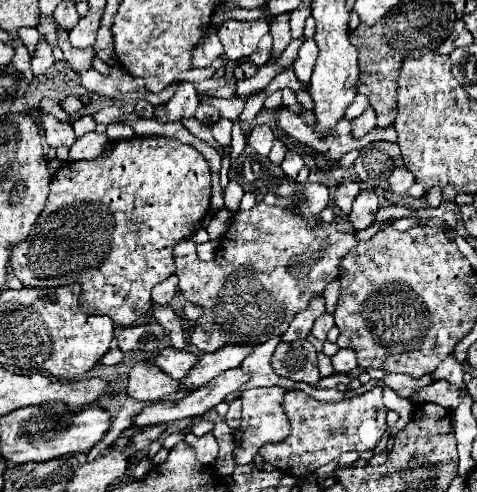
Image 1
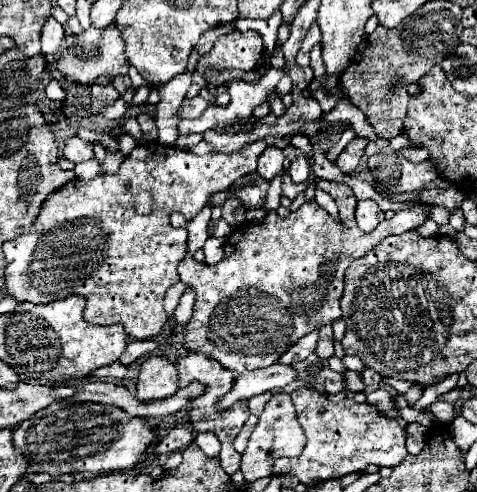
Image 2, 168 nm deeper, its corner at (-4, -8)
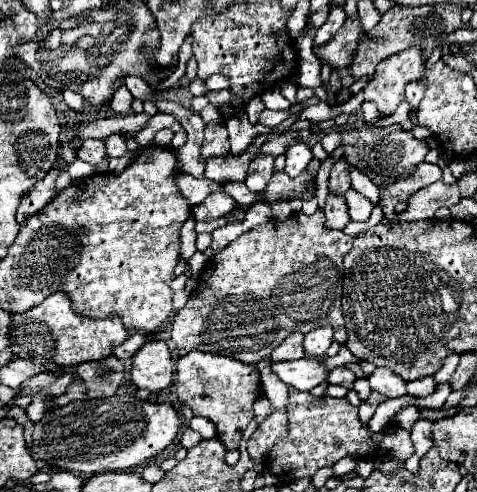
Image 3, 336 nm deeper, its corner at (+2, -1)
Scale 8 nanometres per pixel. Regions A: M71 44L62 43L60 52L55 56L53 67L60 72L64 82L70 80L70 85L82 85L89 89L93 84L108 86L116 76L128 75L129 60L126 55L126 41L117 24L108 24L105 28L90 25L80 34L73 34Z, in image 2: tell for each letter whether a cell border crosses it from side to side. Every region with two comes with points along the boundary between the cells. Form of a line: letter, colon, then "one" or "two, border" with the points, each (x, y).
A: one

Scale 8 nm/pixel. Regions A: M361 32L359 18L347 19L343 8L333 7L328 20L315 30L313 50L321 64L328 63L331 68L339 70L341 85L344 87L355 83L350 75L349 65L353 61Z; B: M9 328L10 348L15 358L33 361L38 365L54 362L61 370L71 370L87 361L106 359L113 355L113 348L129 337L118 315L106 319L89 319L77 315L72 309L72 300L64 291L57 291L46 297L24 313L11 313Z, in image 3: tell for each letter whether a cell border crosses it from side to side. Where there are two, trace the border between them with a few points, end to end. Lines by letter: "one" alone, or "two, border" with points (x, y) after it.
A: two, border (346, 17), (344, 24), (328, 40), (313, 46)
B: one

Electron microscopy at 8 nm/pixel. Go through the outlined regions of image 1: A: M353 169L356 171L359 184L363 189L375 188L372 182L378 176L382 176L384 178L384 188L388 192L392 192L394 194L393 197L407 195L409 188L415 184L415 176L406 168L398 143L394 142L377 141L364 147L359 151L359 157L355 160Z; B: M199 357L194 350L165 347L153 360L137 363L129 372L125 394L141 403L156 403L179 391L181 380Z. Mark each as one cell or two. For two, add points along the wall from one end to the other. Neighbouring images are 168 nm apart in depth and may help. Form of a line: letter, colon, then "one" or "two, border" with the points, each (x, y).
A: one
B: two, border (150, 361), (162, 371), (180, 381)

